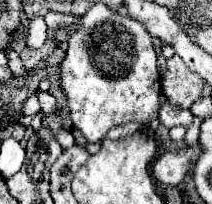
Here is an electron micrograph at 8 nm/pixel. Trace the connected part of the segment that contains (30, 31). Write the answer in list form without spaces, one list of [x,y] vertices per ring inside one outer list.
[[[32,17],[28,19],[28,25],[24,27],[24,39],[26,39],[26,47],[30,49],[40,49],[46,41],[46,23],[42,17]]]

